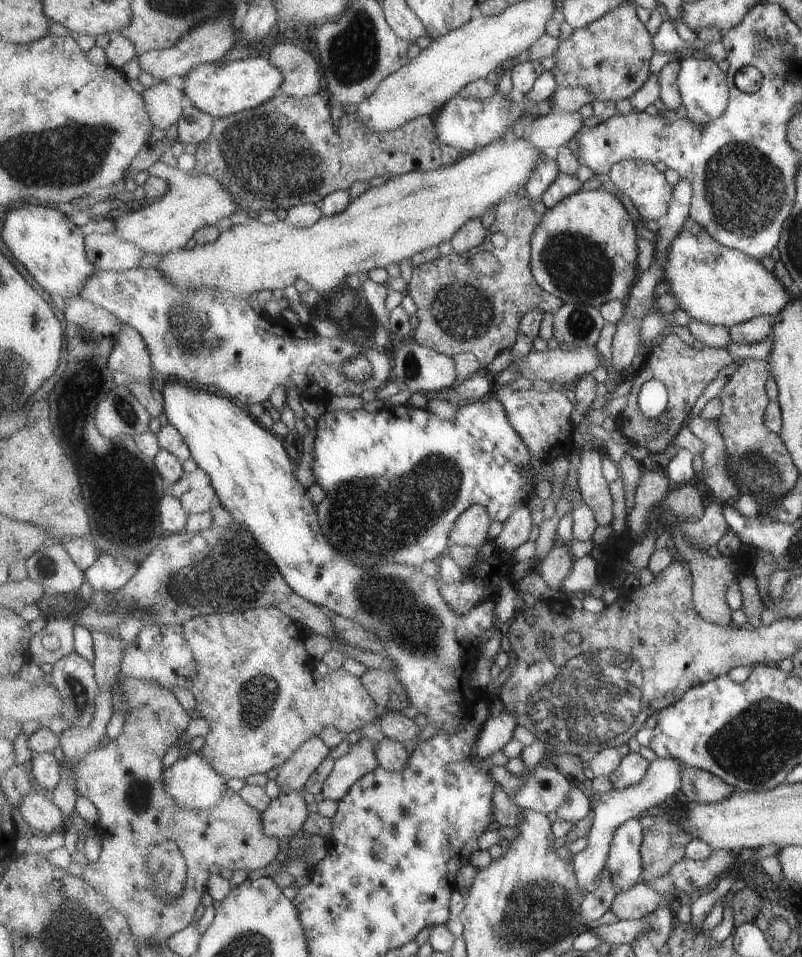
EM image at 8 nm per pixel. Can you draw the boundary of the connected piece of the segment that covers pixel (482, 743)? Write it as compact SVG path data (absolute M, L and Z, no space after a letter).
M505 708L498 717L489 718L489 722L482 728L479 738L477 738L477 746L475 746L475 760L479 758L488 759L490 754L501 751L501 749L513 738L513 732L519 724L517 716L513 712L508 712Z

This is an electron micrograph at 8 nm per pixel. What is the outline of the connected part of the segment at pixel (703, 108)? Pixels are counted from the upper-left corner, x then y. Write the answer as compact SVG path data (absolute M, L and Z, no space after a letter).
M685 59L679 76L687 119L705 125L725 112L727 88L725 76L713 60Z

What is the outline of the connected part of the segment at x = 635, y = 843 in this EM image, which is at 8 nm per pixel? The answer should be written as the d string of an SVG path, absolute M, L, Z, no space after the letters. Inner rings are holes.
M637 818L625 822L617 833L615 838L613 838L609 858L607 860L607 866L605 870L609 870L613 876L613 884L615 884L615 890L619 890L619 893L626 892L631 890L633 886L636 886L638 883L642 882L642 852L641 846L645 837L645 828L641 824L641 819Z

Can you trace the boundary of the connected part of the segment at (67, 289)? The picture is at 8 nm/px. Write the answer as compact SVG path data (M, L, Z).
M25 202L10 209L1 230L3 242L7 244L9 251L48 293L64 300L81 298L91 276L95 276L97 272L91 256L87 256L87 237L83 230L57 207L49 208L47 205Z

